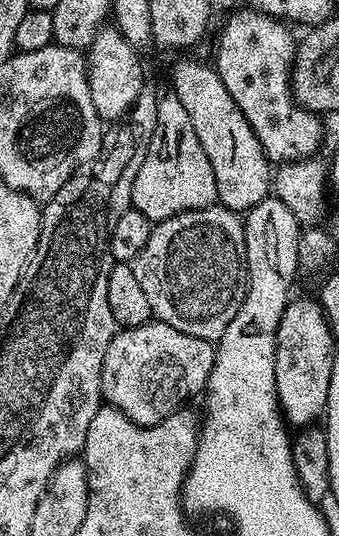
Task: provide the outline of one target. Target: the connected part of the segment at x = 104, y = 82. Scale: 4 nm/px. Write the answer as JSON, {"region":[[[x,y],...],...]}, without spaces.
{"region":[[[115,26],[101,27],[98,37],[94,37],[92,46],[86,52],[88,64],[88,84],[90,85],[90,101],[94,101],[94,109],[105,124],[111,125],[123,119],[138,101],[141,91],[145,90],[144,67],[140,64],[138,51],[126,41]]]}

